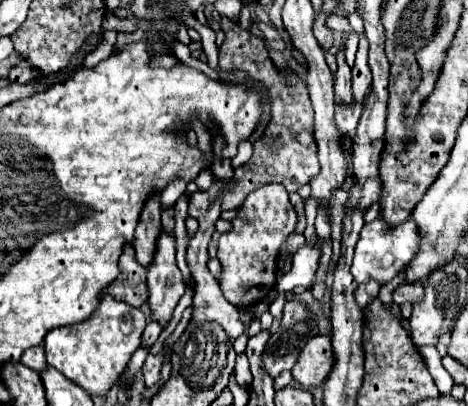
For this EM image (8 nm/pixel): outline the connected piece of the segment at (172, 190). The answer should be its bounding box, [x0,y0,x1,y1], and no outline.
[162,179,186,207]

